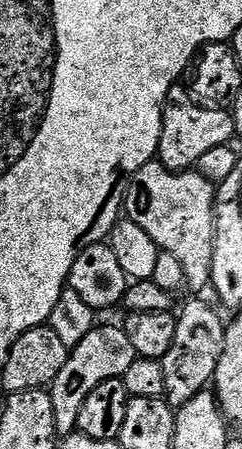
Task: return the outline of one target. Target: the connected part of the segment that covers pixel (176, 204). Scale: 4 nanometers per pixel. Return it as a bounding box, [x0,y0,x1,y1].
[126,161,216,293]

